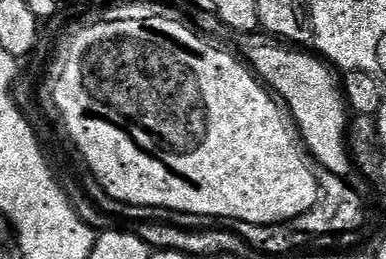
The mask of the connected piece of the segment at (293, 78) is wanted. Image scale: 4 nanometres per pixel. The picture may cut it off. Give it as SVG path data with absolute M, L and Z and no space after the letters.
M263 42L260 47L249 49L249 67L277 93L288 112L290 107L289 115L300 133L300 140L310 149L311 155L332 174L338 175L344 181L349 181L350 175L355 175L356 169L354 161L350 159L350 150L346 142L348 105L336 80L334 84L334 76L329 72L331 69L317 55L314 57L302 52L306 50L295 50L290 46L270 43L274 42Z

